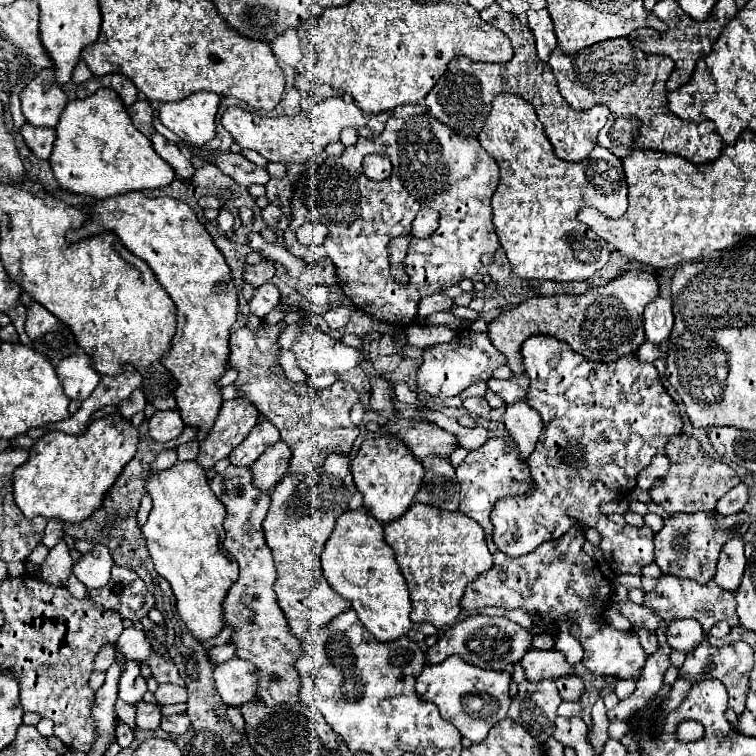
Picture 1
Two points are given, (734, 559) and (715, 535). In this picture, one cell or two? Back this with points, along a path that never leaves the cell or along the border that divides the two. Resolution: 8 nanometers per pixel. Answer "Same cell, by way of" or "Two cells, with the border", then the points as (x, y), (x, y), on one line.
Two cells, with the border (713, 579), (717, 571), (719, 554), (721, 553), (722, 547), (729, 540), (733, 540), (734, 537), (742, 536)

